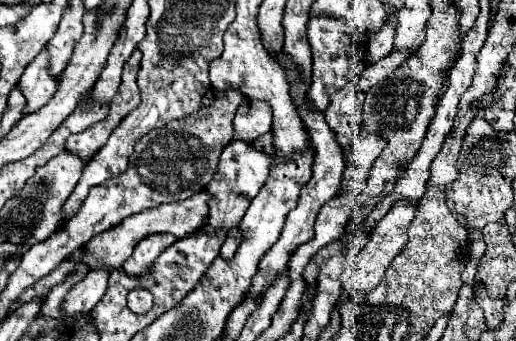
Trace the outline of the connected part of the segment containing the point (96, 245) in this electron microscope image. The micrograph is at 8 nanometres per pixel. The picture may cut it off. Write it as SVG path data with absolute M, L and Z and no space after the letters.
M200 191L196 195L192 195L192 199L180 201L180 203L162 203L160 207L154 209L144 209L136 215L130 215L128 219L124 219L124 223L102 231L100 235L96 235L96 239L90 239L86 243L86 257L84 263L88 263L90 269L98 267L112 267L112 269L120 269L122 263L132 255L134 247L138 241L142 241L148 235L156 235L156 233L170 233L174 237L184 237L188 233L192 233L194 229L198 229L200 225L206 223L208 219L208 201L212 199L210 191Z

